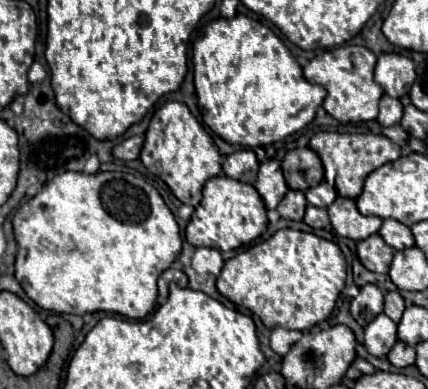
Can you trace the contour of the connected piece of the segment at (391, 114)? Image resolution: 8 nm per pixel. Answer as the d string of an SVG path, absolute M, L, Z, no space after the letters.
M384 95L380 99L380 115L378 115L378 123L382 127L390 127L394 123L398 123L402 117L402 103L394 97L388 97Z

